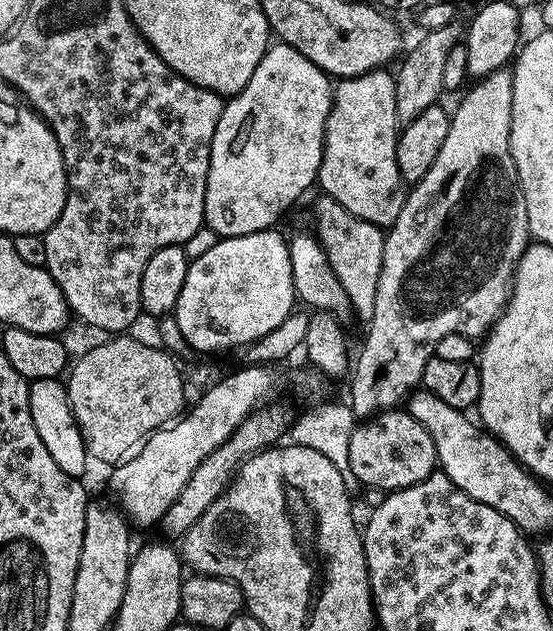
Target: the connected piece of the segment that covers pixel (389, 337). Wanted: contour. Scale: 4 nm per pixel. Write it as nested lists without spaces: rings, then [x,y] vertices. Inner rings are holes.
[[[503,68],[490,72],[485,78],[473,81],[463,91],[463,94],[464,99],[457,104],[456,111],[454,109],[451,111],[450,132],[446,132],[446,140],[443,142],[441,150],[438,151],[438,157],[434,159],[434,165],[430,168],[430,172],[426,172],[426,176],[422,176],[422,180],[415,182],[407,191],[402,204],[402,212],[398,212],[398,220],[394,220],[394,224],[387,227],[384,236],[382,272],[378,276],[378,296],[374,298],[374,312],[370,319],[372,327],[369,328],[368,335],[364,338],[364,347],[361,348],[360,355],[357,358],[355,355],[354,365],[350,370],[350,379],[352,378],[350,405],[355,417],[360,420],[374,418],[386,410],[397,409],[423,383],[426,364],[435,355],[436,345],[438,340],[442,340],[442,336],[461,334],[473,340],[483,339],[495,322],[500,319],[500,313],[504,311],[504,306],[508,303],[508,295],[512,293],[512,278],[516,275],[516,265],[522,252],[530,244],[528,221],[526,220],[526,200],[522,196],[522,188],[510,148],[510,120],[514,104],[512,71]]]

